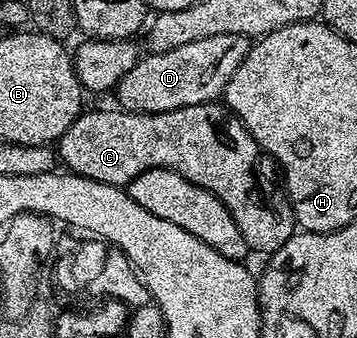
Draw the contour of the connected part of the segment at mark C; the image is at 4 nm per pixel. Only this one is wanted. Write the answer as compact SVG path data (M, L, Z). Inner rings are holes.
M222 102L189 105L185 109L173 109L165 113L114 110L84 110L75 118L73 125L65 129L57 141L57 159L62 166L63 163L67 166L64 168L70 174L126 188L141 173L153 167L168 167L170 171L181 173L181 177L193 181L193 185L213 192L223 202L233 221L237 221L237 229L241 229L241 237L245 237L252 252L270 253L281 249L281 245L285 245L285 241L296 234L295 214L275 160L263 153L243 122L231 114L231 110Z

